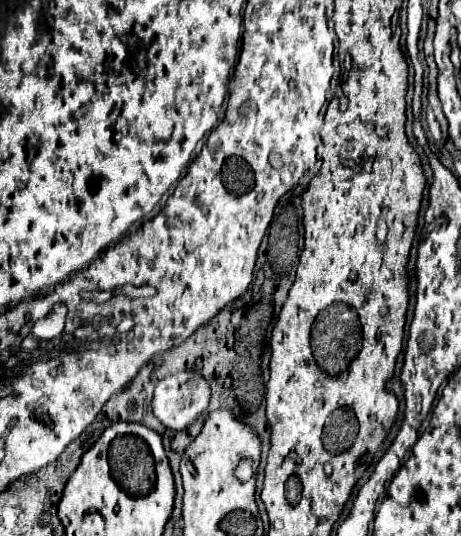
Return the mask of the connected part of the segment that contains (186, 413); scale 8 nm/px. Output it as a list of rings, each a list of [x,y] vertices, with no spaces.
[[[180,371],[180,373],[174,373],[174,375],[170,375],[170,377],[166,377],[166,379],[162,379],[158,383],[158,387],[154,389],[154,397],[152,397],[152,411],[154,411],[156,419],[166,429],[170,429],[170,431],[186,431],[200,415],[204,415],[208,411],[211,397],[212,389],[210,389],[208,381],[200,373],[196,373],[196,371]]]

